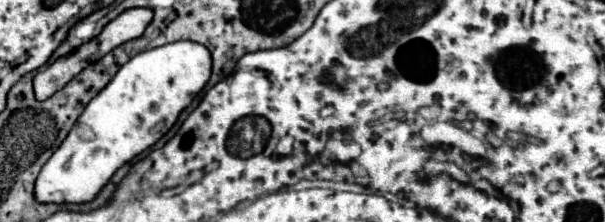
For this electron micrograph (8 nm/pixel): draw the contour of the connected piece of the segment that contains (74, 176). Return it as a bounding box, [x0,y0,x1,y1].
[36,41,212,203]

